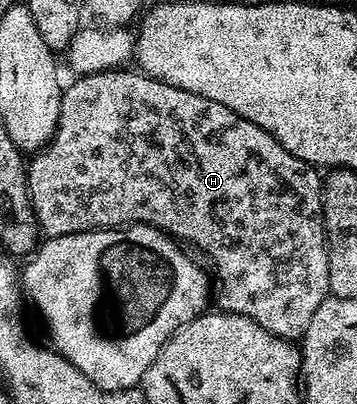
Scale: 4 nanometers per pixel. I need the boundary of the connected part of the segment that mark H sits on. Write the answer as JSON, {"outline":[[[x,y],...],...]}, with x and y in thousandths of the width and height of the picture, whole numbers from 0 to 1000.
{"outline":[[[339,166],[300,171],[283,181],[252,181],[210,193],[202,213],[182,218],[168,235],[162,314],[146,347],[76,401],[78,478],[90,488],[90,520],[112,552],[112,574],[126,589],[171,587],[199,577],[238,577],[266,567],[333,567],[353,557],[429,557],[473,587],[518,609],[541,606],[560,626],[583,634],[594,653],[588,696],[599,708],[599,755],[619,775],[678,780],[711,790],[745,819],[810,839],[849,837],[857,809],[880,770],[922,735],[924,641],[919,639],[919,574],[908,569],[908,480],[902,438],[888,411],[835,394],[779,344],[768,344],[734,314],[678,295],[644,265],[599,255],[599,245],[569,240],[532,225],[510,225],[462,200],[417,191],[412,181]]]}

